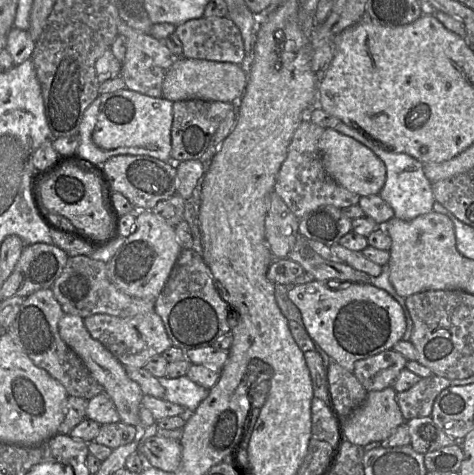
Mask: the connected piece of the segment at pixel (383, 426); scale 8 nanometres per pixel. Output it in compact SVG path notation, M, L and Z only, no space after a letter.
M393 387L383 390L370 391L363 403L344 419L344 439L349 442L365 446L370 442L381 442L386 439L398 426L405 423L396 400L397 392Z

